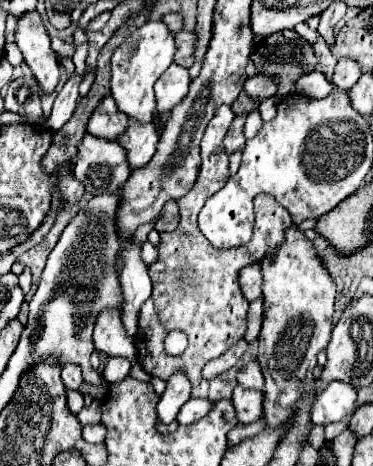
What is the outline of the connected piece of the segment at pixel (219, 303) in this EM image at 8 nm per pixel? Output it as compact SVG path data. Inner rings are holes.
M229 106L217 108L217 116L209 122L205 136L201 140L201 170L195 186L177 200L181 222L177 230L161 234L157 248L157 262L149 266L149 276L153 282L153 294L143 304L139 314L139 330L135 334L135 346L143 370L151 376L167 380L175 370L185 372L191 386L197 388L201 382L201 370L207 362L223 356L231 346L235 346L247 328L247 308L249 302L239 288L241 268L259 262L265 252L277 248L285 240L285 232L293 224L289 212L273 200L273 196L260 194L254 199L255 223L253 240L229 250L219 250L201 234L197 226L197 214L205 200L215 194L229 178L229 158L223 148L223 136L231 126L235 114ZM171 330L181 330L189 338L189 346L181 356L169 356L163 348L163 340Z

